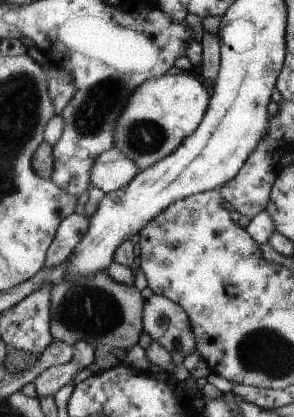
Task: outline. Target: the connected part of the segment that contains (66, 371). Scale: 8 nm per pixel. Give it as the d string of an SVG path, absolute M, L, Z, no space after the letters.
M68 361L40 371L32 382L37 396L42 398L44 396L53 397L54 393L60 390L68 381L71 381L82 368L73 361Z

